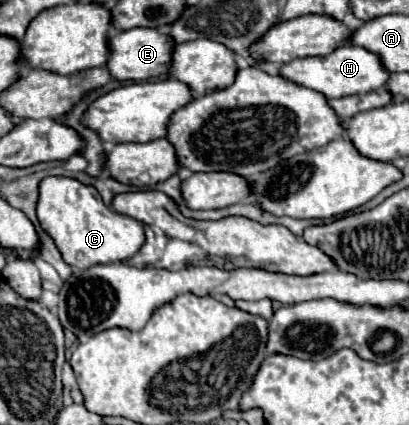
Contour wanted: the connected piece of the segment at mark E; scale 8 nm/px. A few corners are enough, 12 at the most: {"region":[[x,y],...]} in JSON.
{"region":[[156,29],[108,37],[116,81],[168,73],[174,41]]}

